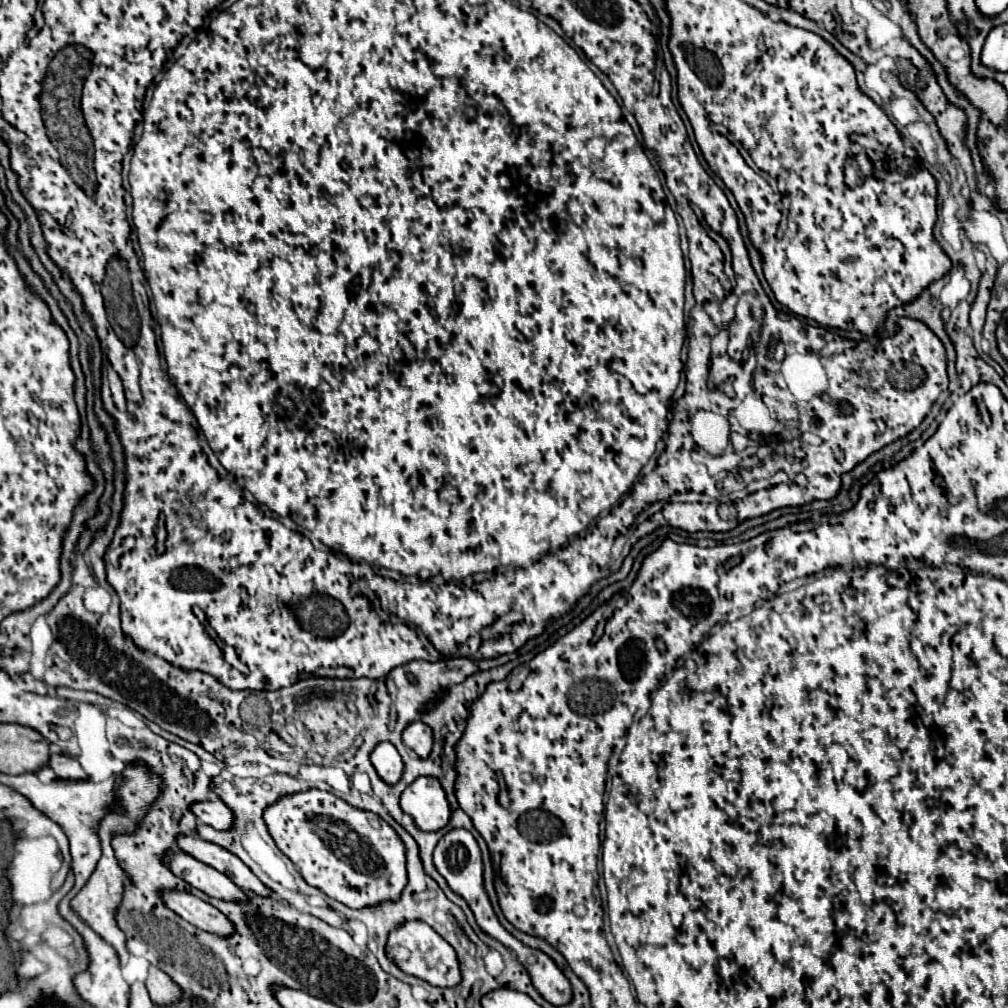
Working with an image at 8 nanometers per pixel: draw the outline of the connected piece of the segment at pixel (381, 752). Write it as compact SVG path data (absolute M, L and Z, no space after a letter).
M378 743L376 749L372 751L370 759L372 759L372 765L376 767L378 775L386 783L394 785L400 781L400 777L404 773L404 761L392 743Z

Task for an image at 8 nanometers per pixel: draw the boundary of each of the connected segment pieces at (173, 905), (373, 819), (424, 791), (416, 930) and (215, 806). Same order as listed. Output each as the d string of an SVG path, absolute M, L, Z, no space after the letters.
M166 891L162 893L162 899L166 901L166 905L178 913L182 919L186 919L188 923L192 923L194 927L220 935L220 937L230 937L236 933L234 923L216 907L212 907L210 903L190 895L190 893L178 893L178 891Z
M302 791L282 797L264 813L278 849L296 865L302 879L352 909L398 901L408 885L406 845L378 815L358 811L328 791Z
M418 777L412 785L408 785L400 797L400 807L414 817L416 825L422 831L440 831L442 827L448 825L450 817L452 817L452 809L450 803L446 799L446 793L440 785L440 781L436 777Z
M408 921L400 929L390 933L388 945L386 945L388 957L392 957L392 949L394 949L396 965L408 975L424 979L436 987L456 987L462 981L460 963L454 947L446 939L442 939L430 925L422 921Z
M220 799L194 805L194 815L200 823L206 823L218 831L230 831L234 827L234 811Z

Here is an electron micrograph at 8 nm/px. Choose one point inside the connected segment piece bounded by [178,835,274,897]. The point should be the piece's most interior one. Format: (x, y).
(224, 861)

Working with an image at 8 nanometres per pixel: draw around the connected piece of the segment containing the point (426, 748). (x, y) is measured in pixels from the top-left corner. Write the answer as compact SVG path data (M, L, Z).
M414 721L410 723L404 733L402 733L402 739L408 747L412 747L422 759L426 759L432 751L432 745L434 745L434 735L432 735L432 727L428 727L426 723L422 721Z

